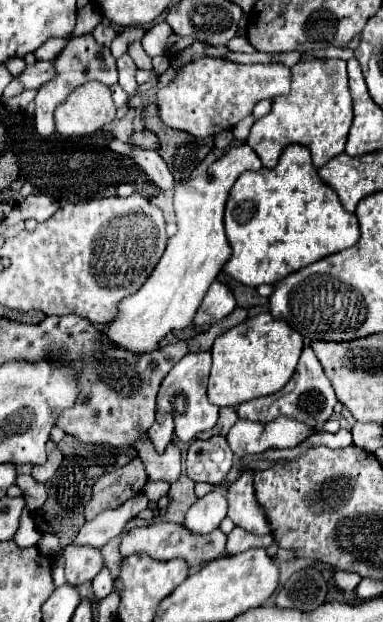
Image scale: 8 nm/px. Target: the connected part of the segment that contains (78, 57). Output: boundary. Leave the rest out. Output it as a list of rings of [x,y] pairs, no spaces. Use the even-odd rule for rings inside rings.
[[[88,33],[88,35],[82,35],[82,37],[74,37],[68,41],[66,49],[58,55],[58,59],[54,61],[54,67],[58,71],[58,75],[48,81],[46,85],[42,85],[38,89],[38,95],[34,99],[36,103],[36,111],[34,111],[34,121],[36,121],[36,131],[38,135],[42,137],[50,137],[54,131],[56,131],[56,125],[54,125],[54,109],[58,105],[62,105],[66,101],[66,97],[80,85],[88,83],[88,81],[100,81],[104,85],[114,85],[118,81],[118,71],[116,71],[116,59],[112,57],[110,53],[110,47],[104,47],[104,45],[98,45],[94,41],[94,37]]]

